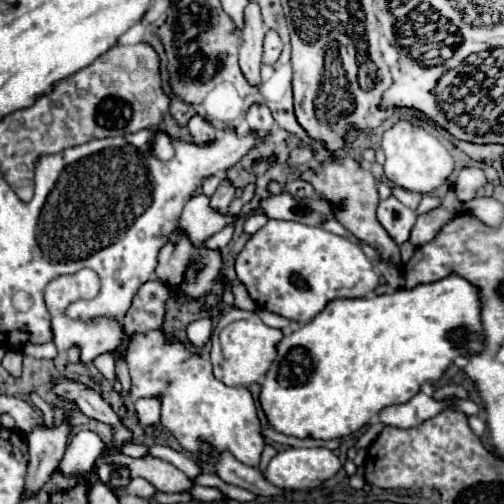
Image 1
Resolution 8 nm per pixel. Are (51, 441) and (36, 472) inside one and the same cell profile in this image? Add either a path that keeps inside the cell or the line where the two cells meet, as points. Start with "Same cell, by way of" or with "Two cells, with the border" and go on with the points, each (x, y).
Same cell, by way of (39, 473)

